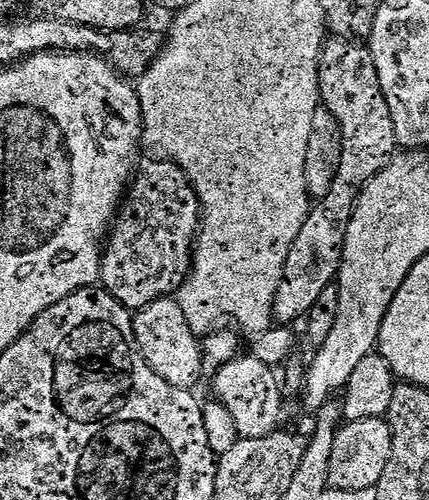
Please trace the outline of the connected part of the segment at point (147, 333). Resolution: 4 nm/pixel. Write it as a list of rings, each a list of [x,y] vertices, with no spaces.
[[[176,298],[160,299],[136,312],[133,328],[143,357],[149,362],[151,369],[155,369],[159,377],[163,377],[163,381],[178,389],[196,388],[195,385],[204,372],[203,343],[191,329],[191,325],[187,325],[187,317]]]

